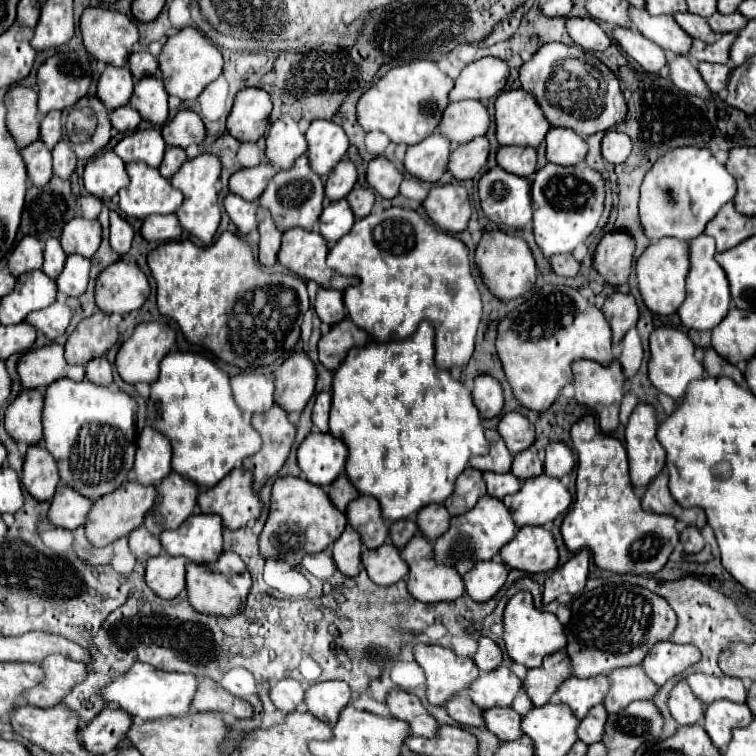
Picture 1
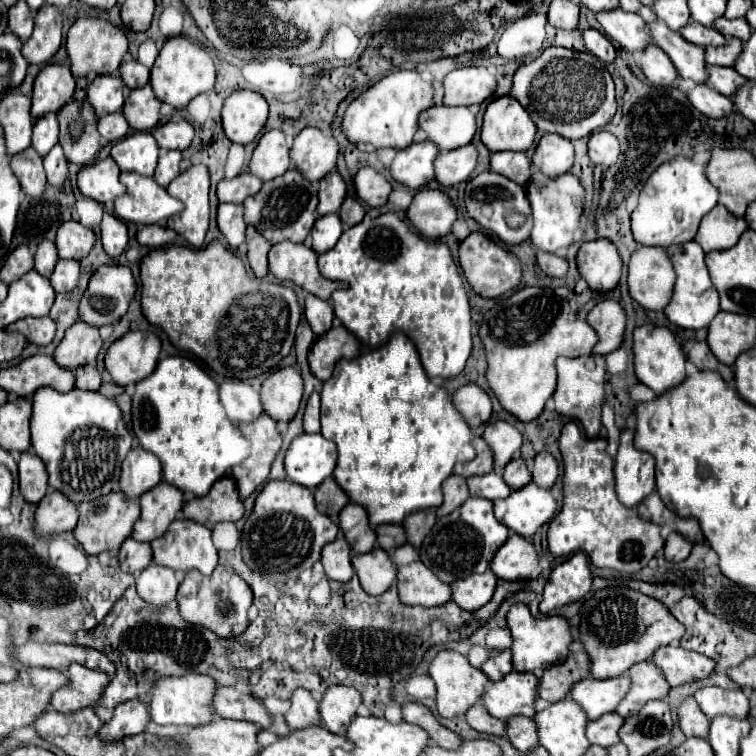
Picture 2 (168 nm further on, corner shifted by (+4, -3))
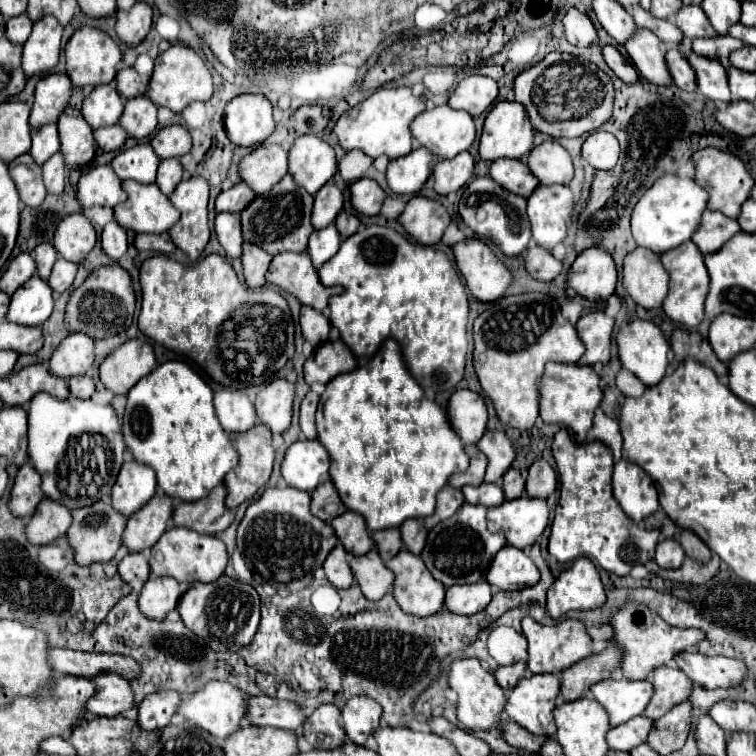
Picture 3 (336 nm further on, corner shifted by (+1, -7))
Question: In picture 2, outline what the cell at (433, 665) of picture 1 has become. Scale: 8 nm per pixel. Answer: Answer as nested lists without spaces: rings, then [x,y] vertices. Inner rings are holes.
[[[440,651],[434,661],[430,663],[430,677],[436,681],[436,703],[438,703],[438,713],[442,717],[458,717],[464,715],[468,711],[468,707],[472,707],[474,703],[480,701],[480,697],[484,695],[484,689],[488,685],[488,677],[470,665],[470,661],[456,653],[456,651]]]

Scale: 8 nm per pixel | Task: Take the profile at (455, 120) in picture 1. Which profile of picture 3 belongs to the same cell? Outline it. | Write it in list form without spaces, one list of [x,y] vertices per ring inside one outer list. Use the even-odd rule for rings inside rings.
[[[449,105],[423,111],[413,123],[415,141],[441,159],[451,159],[467,151],[475,139],[475,123],[467,111],[451,109]]]

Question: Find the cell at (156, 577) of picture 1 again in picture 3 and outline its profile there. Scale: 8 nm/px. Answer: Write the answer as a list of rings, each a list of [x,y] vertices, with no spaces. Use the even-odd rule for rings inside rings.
[[[151,575],[139,595],[139,609],[151,619],[163,619],[181,599],[179,583],[173,577]]]

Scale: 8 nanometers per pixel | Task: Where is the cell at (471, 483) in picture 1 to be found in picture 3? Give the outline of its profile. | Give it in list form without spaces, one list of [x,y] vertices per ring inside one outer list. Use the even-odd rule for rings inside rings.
[[[445,485],[443,491],[439,491],[439,499],[437,499],[437,509],[435,509],[435,513],[425,519],[427,527],[431,529],[431,527],[435,527],[437,523],[441,523],[443,519],[451,517],[463,503],[465,503],[465,497],[463,497],[461,489],[455,489],[455,487],[451,487],[451,485]]]

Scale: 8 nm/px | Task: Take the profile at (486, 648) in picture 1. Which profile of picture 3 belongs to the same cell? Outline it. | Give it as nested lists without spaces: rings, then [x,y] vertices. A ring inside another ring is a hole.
[[[519,661],[519,663],[513,663],[513,665],[505,665],[505,667],[497,667],[495,669],[495,679],[507,691],[507,689],[515,687],[515,683],[523,677],[525,667],[527,667],[525,661]]]

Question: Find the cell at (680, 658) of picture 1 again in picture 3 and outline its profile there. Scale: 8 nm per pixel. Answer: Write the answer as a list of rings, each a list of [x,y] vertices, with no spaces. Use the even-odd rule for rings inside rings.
[[[681,651],[673,661],[693,685],[703,689],[739,685],[745,675],[745,663],[729,657],[707,657],[695,651]]]

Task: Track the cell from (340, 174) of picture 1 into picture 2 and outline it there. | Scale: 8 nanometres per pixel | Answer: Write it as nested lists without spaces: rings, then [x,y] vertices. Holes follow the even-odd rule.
[[[332,171],[320,181],[318,209],[316,211],[320,211],[320,215],[336,213],[340,209],[344,197],[346,197],[346,185],[344,185],[342,177],[336,171]]]

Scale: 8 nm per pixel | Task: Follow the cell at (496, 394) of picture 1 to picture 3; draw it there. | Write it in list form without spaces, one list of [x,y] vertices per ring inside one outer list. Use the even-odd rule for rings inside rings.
[[[457,389],[447,405],[447,415],[463,443],[477,443],[487,427],[487,405],[471,389]]]

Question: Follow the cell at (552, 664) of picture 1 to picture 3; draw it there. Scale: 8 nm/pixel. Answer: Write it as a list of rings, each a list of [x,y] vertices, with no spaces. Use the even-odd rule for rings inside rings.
[[[607,647],[597,655],[581,659],[579,663],[559,673],[563,701],[579,699],[585,691],[589,691],[593,683],[613,677],[617,669],[619,669],[619,651],[615,651],[615,647]]]

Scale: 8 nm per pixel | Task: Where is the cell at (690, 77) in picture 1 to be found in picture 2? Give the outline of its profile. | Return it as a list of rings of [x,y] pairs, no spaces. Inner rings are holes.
[[[704,83],[690,89],[688,99],[700,113],[704,113],[706,117],[712,117],[712,119],[722,119],[722,117],[728,117],[736,111],[732,107],[732,99],[720,95],[718,91],[714,91],[712,87],[708,87]]]

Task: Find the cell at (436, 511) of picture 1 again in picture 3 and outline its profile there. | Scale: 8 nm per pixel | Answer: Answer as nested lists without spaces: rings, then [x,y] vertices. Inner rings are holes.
[[[407,519],[399,529],[401,529],[403,545],[413,555],[419,555],[423,551],[425,539],[427,539],[427,527],[423,525],[423,519]]]

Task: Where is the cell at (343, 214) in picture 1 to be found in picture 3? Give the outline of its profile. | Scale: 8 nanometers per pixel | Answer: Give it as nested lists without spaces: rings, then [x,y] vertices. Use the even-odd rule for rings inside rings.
[[[331,223],[325,229],[313,231],[311,239],[309,239],[309,249],[307,253],[313,259],[313,265],[319,269],[325,261],[329,261],[337,251],[339,251],[341,239],[339,239],[339,231],[337,227]]]

